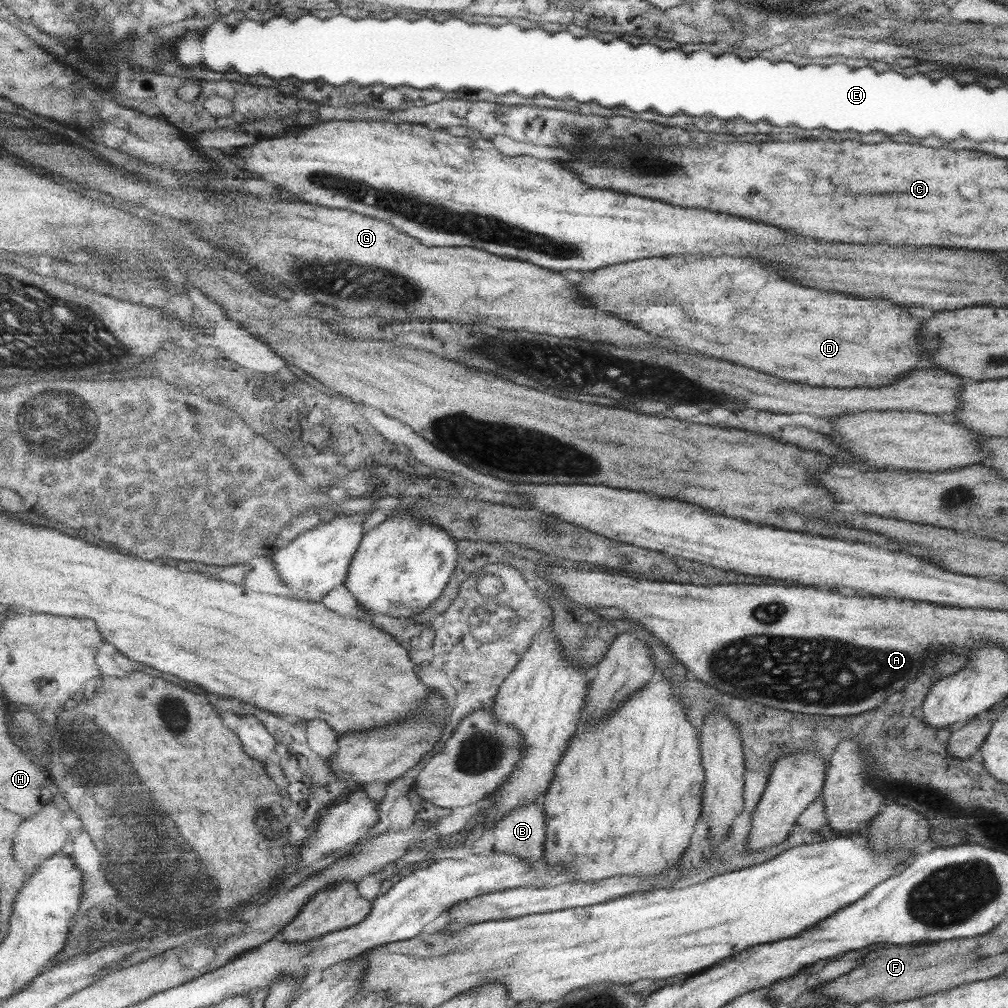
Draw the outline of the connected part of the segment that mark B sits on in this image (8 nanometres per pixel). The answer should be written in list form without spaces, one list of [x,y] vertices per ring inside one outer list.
[[[542,799],[522,804],[503,816],[495,828],[493,849],[507,854],[518,854],[535,864],[545,856],[545,839],[548,837],[546,814]]]

